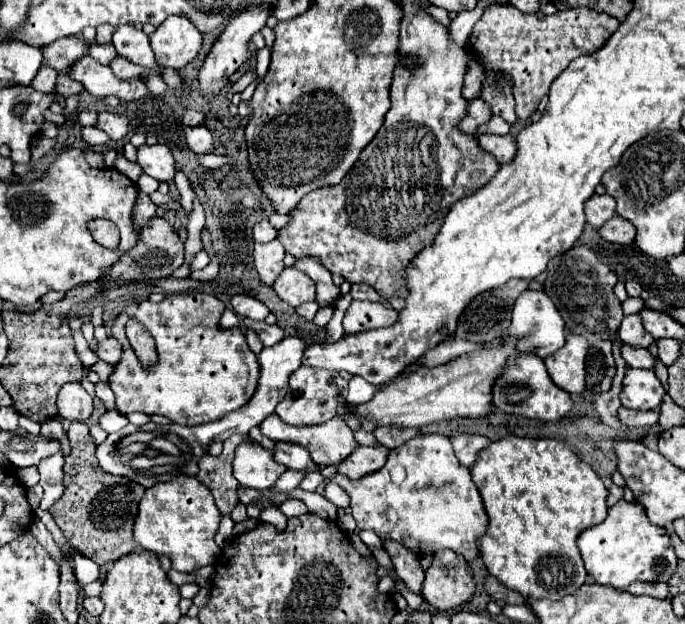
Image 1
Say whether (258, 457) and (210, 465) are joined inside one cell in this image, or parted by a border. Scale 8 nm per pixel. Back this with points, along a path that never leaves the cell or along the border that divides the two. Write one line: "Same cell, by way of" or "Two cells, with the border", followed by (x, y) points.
Two cells, with the border (239, 485), (239, 482), (236, 480), (236, 478), (234, 478), (232, 462), (235, 458), (235, 449), (237, 448), (237, 445), (239, 445), (240, 442)

